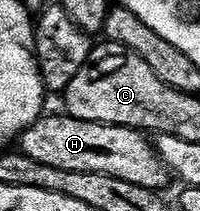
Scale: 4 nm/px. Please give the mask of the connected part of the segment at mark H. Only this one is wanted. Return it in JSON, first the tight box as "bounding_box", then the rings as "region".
{"bounding_box":[18,112,170,192],"region":[[[66,112],[60,114],[41,113],[40,117],[20,133],[18,149],[21,154],[50,164],[50,168],[66,168],[74,172],[102,172],[118,180],[130,180],[142,188],[157,192],[170,179],[170,171],[160,157],[149,135],[133,126],[111,126],[94,120],[78,120]]]}

